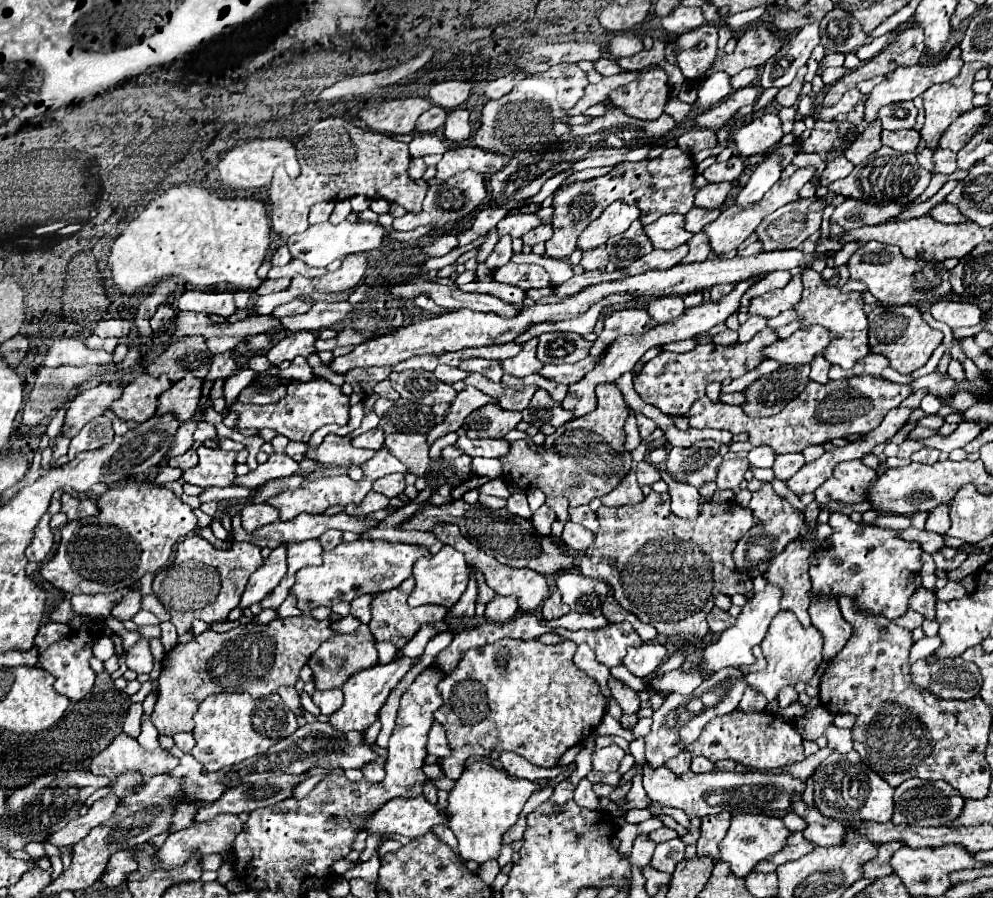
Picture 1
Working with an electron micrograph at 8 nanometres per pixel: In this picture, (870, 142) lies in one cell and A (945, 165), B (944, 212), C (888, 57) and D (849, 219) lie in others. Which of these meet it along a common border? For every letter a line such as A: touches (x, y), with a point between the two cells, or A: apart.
A: apart
B: apart
C: apart
D: apart

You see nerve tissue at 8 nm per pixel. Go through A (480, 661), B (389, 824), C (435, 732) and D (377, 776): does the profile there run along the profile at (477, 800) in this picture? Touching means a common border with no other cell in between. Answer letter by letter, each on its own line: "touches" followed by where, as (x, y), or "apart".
A: touches (460, 775)
B: touches (447, 815)
C: apart
D: apart

